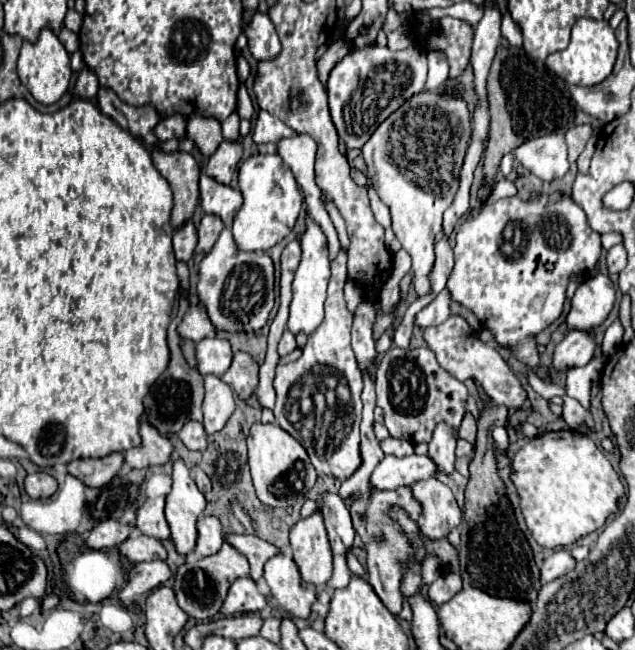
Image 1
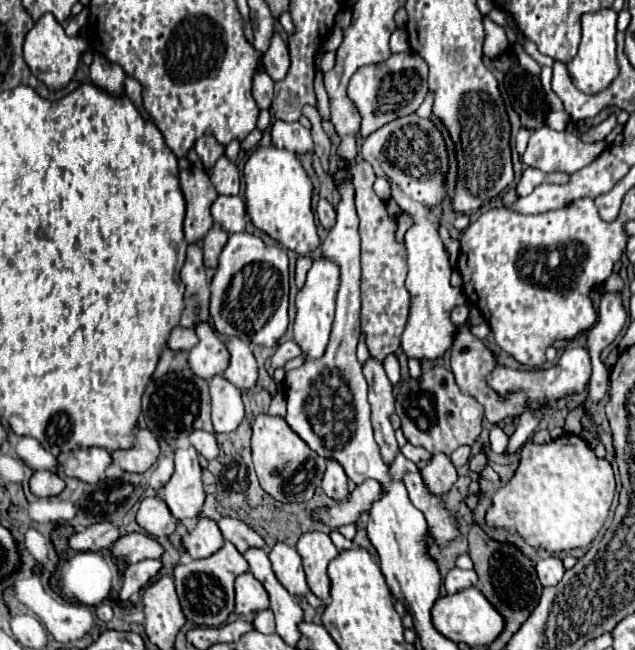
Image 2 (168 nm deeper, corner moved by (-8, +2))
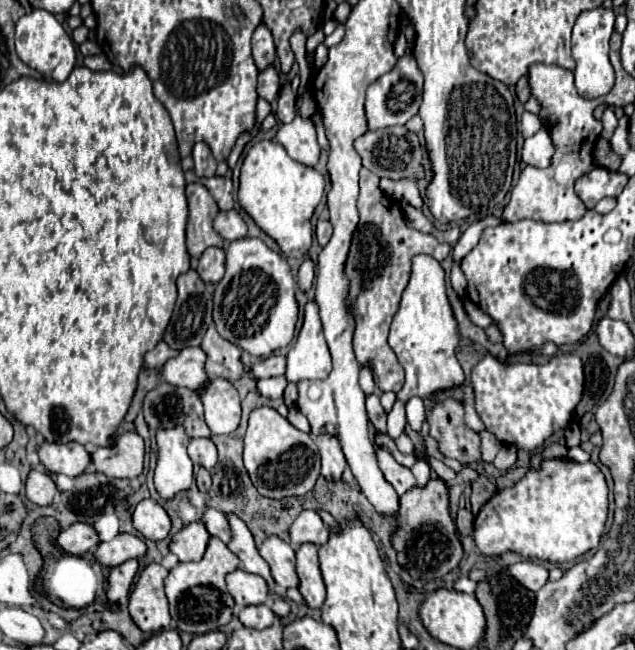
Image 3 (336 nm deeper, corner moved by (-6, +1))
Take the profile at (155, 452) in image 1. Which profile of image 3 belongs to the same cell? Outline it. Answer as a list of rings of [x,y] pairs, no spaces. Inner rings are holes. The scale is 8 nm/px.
[[[124,432],[114,438],[112,448],[100,446],[92,464],[110,478],[136,478],[144,468],[144,440],[136,432]]]

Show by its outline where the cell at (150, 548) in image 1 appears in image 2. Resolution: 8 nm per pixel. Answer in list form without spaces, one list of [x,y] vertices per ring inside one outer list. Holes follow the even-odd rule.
[[[128,533],[122,535],[112,545],[112,555],[126,563],[138,563],[142,559],[160,559],[164,547],[146,533]]]

